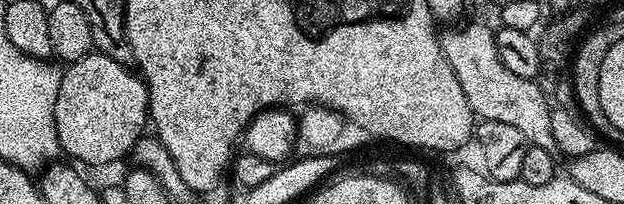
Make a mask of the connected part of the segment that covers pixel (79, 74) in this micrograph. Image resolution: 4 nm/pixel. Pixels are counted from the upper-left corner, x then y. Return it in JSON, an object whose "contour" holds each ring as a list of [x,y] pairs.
{"contour":[[[93,51],[89,56],[79,61],[70,62],[63,69],[61,87],[57,91],[57,107],[55,108],[55,122],[57,123],[57,137],[59,148],[64,154],[72,157],[70,160],[84,161],[87,165],[111,165],[123,156],[130,154],[139,138],[144,136],[149,125],[149,98],[147,86],[138,72],[128,66],[109,59],[103,53]]]}

